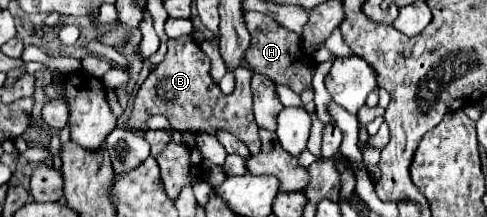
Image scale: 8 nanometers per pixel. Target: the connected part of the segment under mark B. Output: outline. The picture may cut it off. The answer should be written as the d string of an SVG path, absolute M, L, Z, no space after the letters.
M179 36L175 40L169 40L169 50L165 54L165 60L149 72L149 76L145 78L145 82L141 84L135 96L135 104L127 120L127 126L135 132L145 132L145 120L153 114L163 114L171 122L173 130L215 134L215 130L221 128L235 134L241 142L245 142L253 156L259 154L261 140L259 140L259 128L253 118L251 70L239 68L235 94L231 96L221 94L219 86L211 80L209 72L210 60L191 36Z

